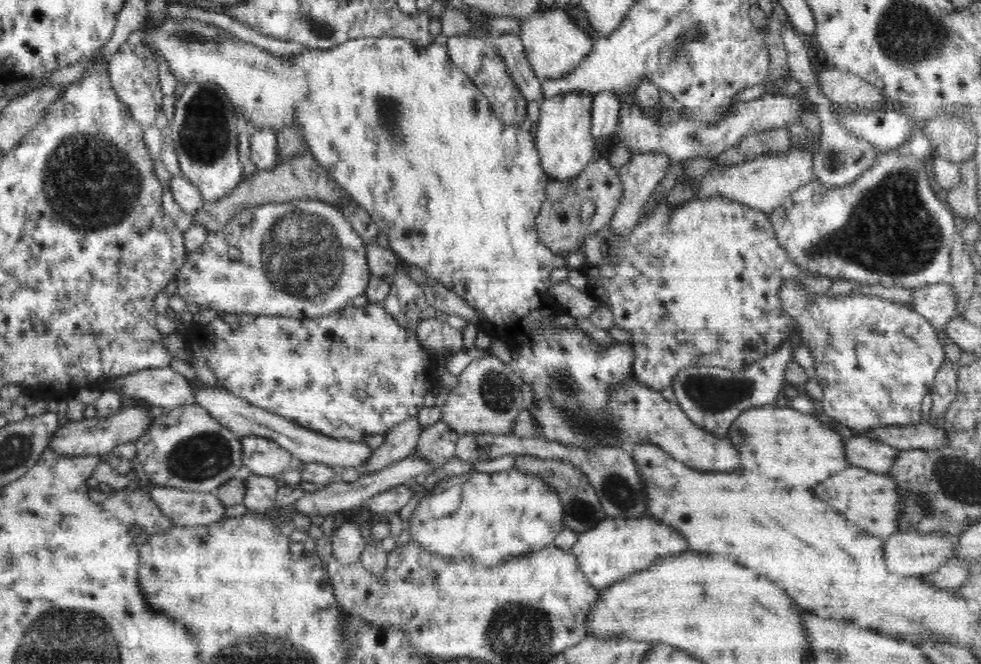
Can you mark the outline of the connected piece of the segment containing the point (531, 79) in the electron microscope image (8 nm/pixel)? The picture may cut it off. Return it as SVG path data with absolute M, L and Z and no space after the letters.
M503 33L493 40L500 58L504 60L506 69L522 96L526 100L540 100L543 97L541 82L536 77L531 64L528 63L528 57L519 36Z

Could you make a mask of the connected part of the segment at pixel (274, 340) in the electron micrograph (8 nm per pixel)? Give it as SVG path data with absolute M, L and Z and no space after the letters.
M356 302L316 318L224 315L205 325L202 333L206 340L192 356L206 360L206 368L216 375L219 388L334 438L362 442L369 434L384 435L404 419L418 415L424 406L424 395L440 381L436 373L437 359L424 349L416 331L400 325L383 304Z

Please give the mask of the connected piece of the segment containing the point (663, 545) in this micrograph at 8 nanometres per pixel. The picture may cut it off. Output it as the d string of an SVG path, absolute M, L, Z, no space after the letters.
M642 515L630 520L607 517L594 528L580 533L576 545L570 552L578 559L578 567L582 569L590 585L602 590L628 578L631 574L647 569L657 561L678 556L688 548L683 534L676 533L672 527L650 516Z

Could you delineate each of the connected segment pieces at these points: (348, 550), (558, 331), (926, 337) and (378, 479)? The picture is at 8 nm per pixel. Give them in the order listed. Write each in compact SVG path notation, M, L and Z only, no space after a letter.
M346 521L341 524L339 529L332 531L329 536L333 542L333 557L346 564L360 561L366 544L358 525Z
M170 19L162 24L155 24L153 28L144 28L142 43L149 49L152 44L155 50L159 52L168 62L168 65L176 76L177 82L189 85L192 82L214 83L222 87L232 105L236 107L238 116L244 117L246 121L252 121L258 129L272 129L276 132L284 127L294 125L305 135L308 152L316 158L316 161L328 171L328 174L336 181L338 186L342 187L347 194L356 201L371 217L378 232L386 234L390 249L398 256L398 259L406 266L416 265L426 274L429 274L433 280L444 284L446 288L455 291L472 308L484 314L484 318L478 324L478 330L499 337L506 342L512 342L514 345L514 354L509 365L512 370L531 387L534 392L534 401L549 398L549 401L558 410L570 416L570 420L579 424L581 430L591 430L597 434L599 440L606 440L610 429L608 429L608 418L610 418L610 392L616 390L620 384L624 384L630 374L633 374L633 362L635 352L631 343L615 341L612 345L606 347L592 339L588 333L583 332L580 327L550 327L544 325L542 320L553 320L560 314L555 314L552 308L544 307L543 299L547 297L546 293L550 288L551 272L558 267L566 266L564 258L554 255L538 237L536 233L537 218L545 198L545 190L549 181L548 173L542 169L540 157L535 144L535 138L530 131L524 131L520 126L506 125L491 112L489 100L478 90L478 87L468 79L468 76L457 68L452 62L448 49L445 46L437 44L435 41L426 47L415 47L412 42L406 38L356 38L348 40L344 44L338 44L331 49L304 50L302 54L294 56L284 56L284 58L275 58L275 56L258 49L258 47L244 43L234 35L226 32L225 28L216 27L213 23L200 23L200 21Z
M794 279L782 282L778 292L780 310L795 321L802 344L814 355L816 380L823 390L818 409L853 432L870 428L917 425L922 421L922 399L931 390L934 377L946 358L936 329L905 304L890 302L872 295L816 295L810 299L807 290Z
M414 447L412 452L408 453L408 456L386 465L383 469L372 471L372 474L360 474L360 478L358 478L356 482L344 482L339 479L336 480L335 483L328 484L328 486L316 490L316 492L305 492L304 496L292 506L295 508L297 514L300 512L307 518L311 518L311 520L316 516L324 518L330 515L334 516L337 512L359 508L362 504L370 500L372 496L376 496L376 494L380 494L380 492L386 492L386 490L390 490L390 488L403 486L406 481L416 478L421 474L430 474L433 470L432 465L430 465L430 463L418 453L418 449Z

